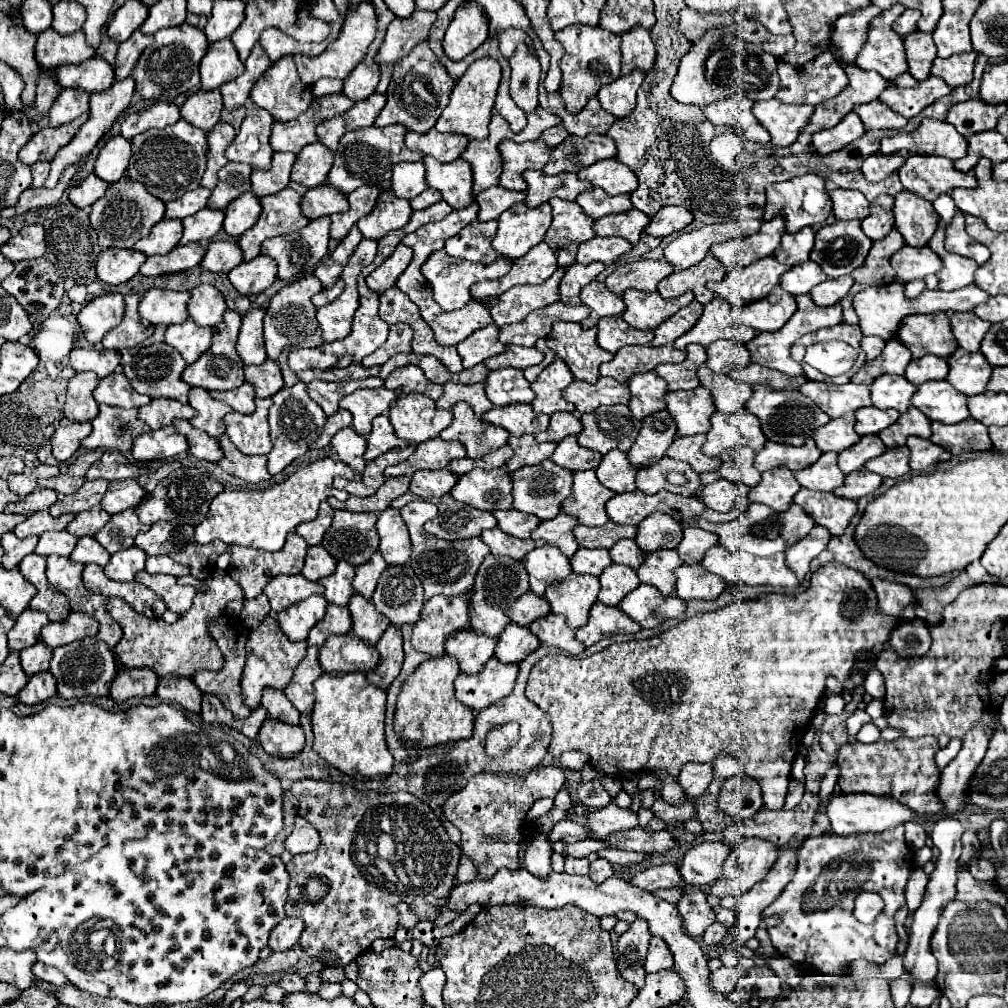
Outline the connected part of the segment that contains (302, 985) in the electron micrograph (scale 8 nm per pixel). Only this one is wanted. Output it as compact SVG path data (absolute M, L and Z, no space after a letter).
M286 973L280 981L278 981L280 987L284 987L288 993L298 993L298 991L306 991L306 981L304 977L296 975L296 973Z

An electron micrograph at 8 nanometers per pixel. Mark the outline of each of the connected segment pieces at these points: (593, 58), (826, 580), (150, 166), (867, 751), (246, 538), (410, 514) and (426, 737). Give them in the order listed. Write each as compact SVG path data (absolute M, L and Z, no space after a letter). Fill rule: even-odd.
M572 25L556 33L556 39L564 47L564 57L560 59L562 71L562 85L558 93L562 95L566 109L570 113L580 113L588 99L596 97L600 87L616 81L620 77L620 37L608 33L600 27L586 27L586 25Z
M826 563L812 575L810 585L800 593L800 599L788 599L786 603L774 603L774 605L766 603L766 601L730 603L718 611L698 613L698 615L678 623L676 627L672 627L672 629L668 629L668 631L664 631L652 639L614 643L614 645L606 647L604 651L594 653L590 657L546 655L532 667L524 695L536 707L546 711L552 719L554 733L552 733L552 743L550 743L550 753L554 757L560 757L560 753L564 753L564 751L582 751L582 753L586 751L590 757L590 765L600 769L602 773L614 777L614 779L626 779L630 775L638 775L640 771L648 771L648 769L666 769L672 777L678 777L684 763L714 761L722 753L734 753L740 759L746 753L754 751L754 745L758 743L758 783L760 783L762 795L766 797L764 805L768 809L782 809L786 793L788 793L792 761L794 761L794 755L802 743L802 735L808 731L810 719L812 719L814 711L818 709L820 697L824 693L826 677L832 675L838 681L846 681L850 677L854 653L860 649L874 649L874 647L884 645L884 641L888 641L890 631L894 629L896 623L898 623L898 617L882 615L878 611L876 591L874 591L872 583L868 579L864 579L862 573L856 573L854 569L848 569L846 565L840 565L840 563ZM772 699L796 699L796 703L800 703L800 705L796 709L778 709L778 707L770 705Z
M184 119L166 129L150 129L132 139L128 177L146 185L146 189L152 195L160 197L164 203L172 201L176 197L182 197L186 191L200 187L200 179L206 169L206 149L206 133Z
M902 737L898 741L876 741L876 743L844 743L838 751L838 763L840 763L840 777L838 785L842 793L870 793L878 797L892 797L898 803L906 805L908 809L920 813L920 815L932 815L940 813L942 801L936 793L940 785L940 769L936 767L936 751L938 751L938 739L936 737L920 737L920 739L908 739Z
M330 457L314 461L302 469L298 469L284 483L278 483L266 491L222 491L210 503L210 511L206 519L196 527L196 541L210 543L214 539L222 539L224 543L238 543L242 547L254 547L264 551L280 551L284 547L286 535L300 523L312 521L318 515L318 505L322 499L338 497L346 501L348 495L332 487L332 479L340 475L344 479L360 479L360 475L342 461L334 461Z
M412 501L400 509L402 519L410 531L412 539L412 569L422 581L424 587L424 597L430 599L432 595L458 595L458 593L468 593L474 585L476 571L484 557L490 553L488 545L476 537L476 539L466 539L466 541L444 541L438 537L432 537L430 533L424 531L424 523L438 515L438 508L428 501Z
M450 655L432 657L404 681L396 701L394 731L410 747L434 747L440 743L468 739L474 727L474 711L454 697L454 679L458 677L458 661Z

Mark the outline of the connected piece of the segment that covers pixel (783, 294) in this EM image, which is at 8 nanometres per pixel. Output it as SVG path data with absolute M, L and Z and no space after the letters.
M776 287L768 297L744 305L740 311L742 321L754 331L776 331L782 329L796 313L796 297L782 287Z

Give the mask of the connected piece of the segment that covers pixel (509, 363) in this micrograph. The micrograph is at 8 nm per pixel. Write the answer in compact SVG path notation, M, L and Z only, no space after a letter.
M508 345L504 353L490 357L484 361L484 365L494 371L502 367L514 367L514 369L526 369L530 365L538 365L544 359L544 355L536 347L520 347L520 345Z

